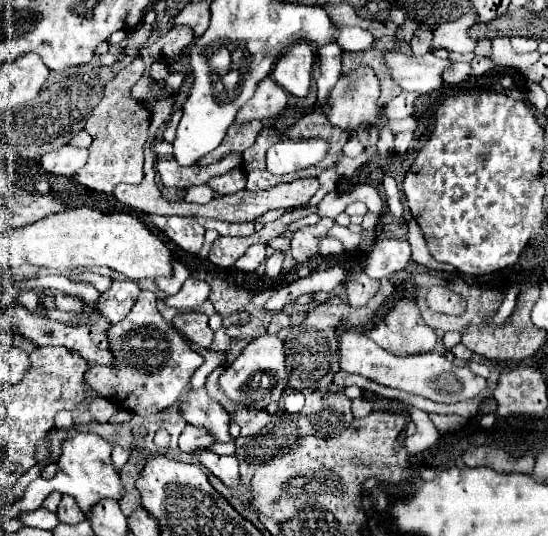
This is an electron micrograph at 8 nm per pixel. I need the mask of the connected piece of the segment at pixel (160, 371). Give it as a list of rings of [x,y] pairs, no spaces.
[[[142,291],[138,295],[132,311],[126,315],[126,319],[112,325],[108,329],[106,337],[108,337],[110,353],[114,357],[114,365],[98,367],[98,363],[88,363],[86,385],[90,389],[94,389],[96,393],[102,393],[110,401],[114,401],[120,409],[130,411],[140,417],[152,417],[152,415],[168,409],[174,401],[178,401],[182,391],[188,387],[194,371],[204,363],[204,357],[198,351],[194,351],[188,345],[188,341],[182,339],[182,335],[178,331],[174,331],[174,327],[160,315],[160,311],[156,309],[156,293],[152,293],[152,291]]]

